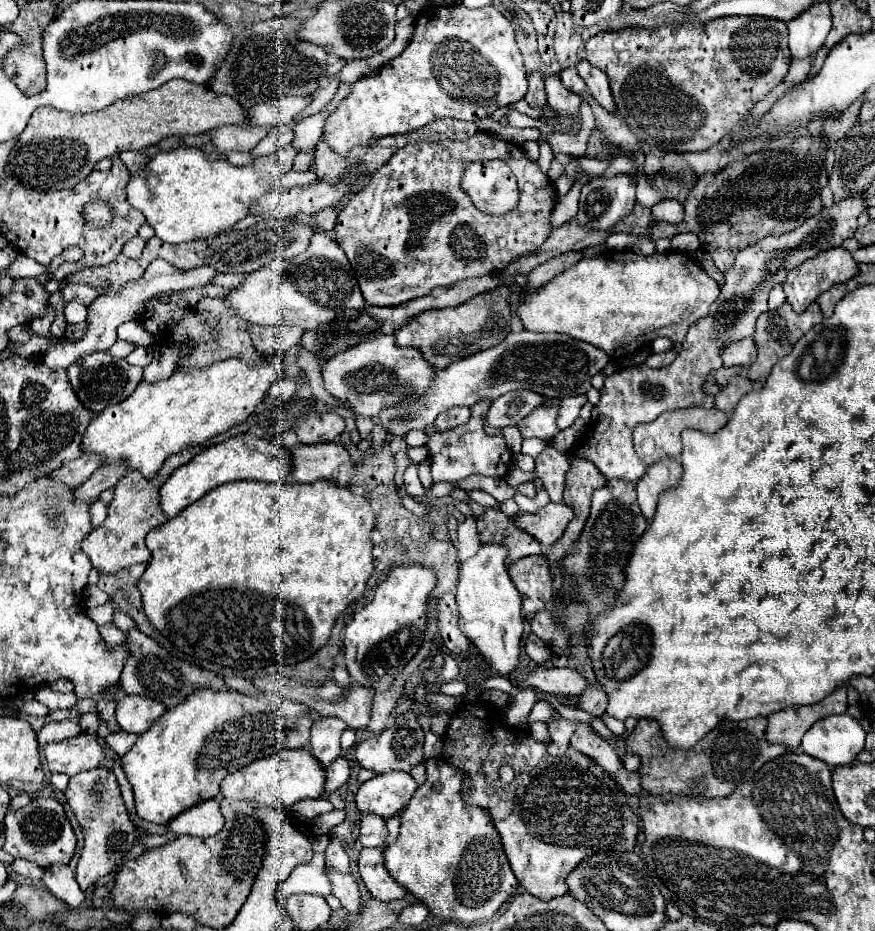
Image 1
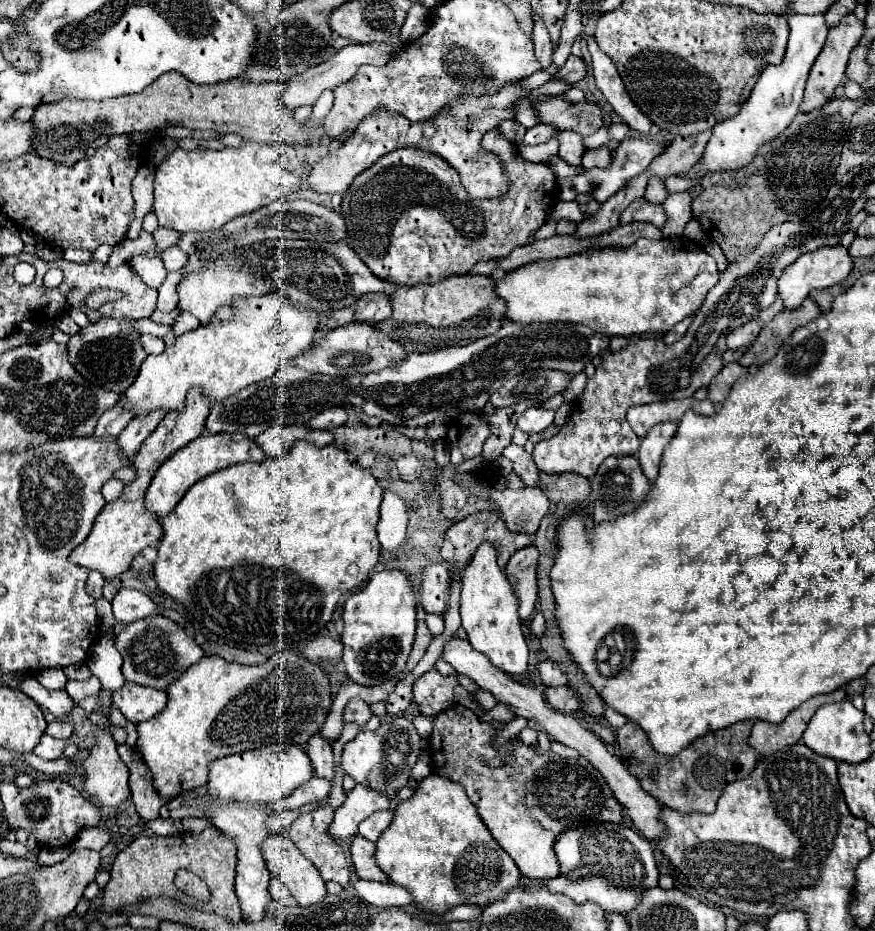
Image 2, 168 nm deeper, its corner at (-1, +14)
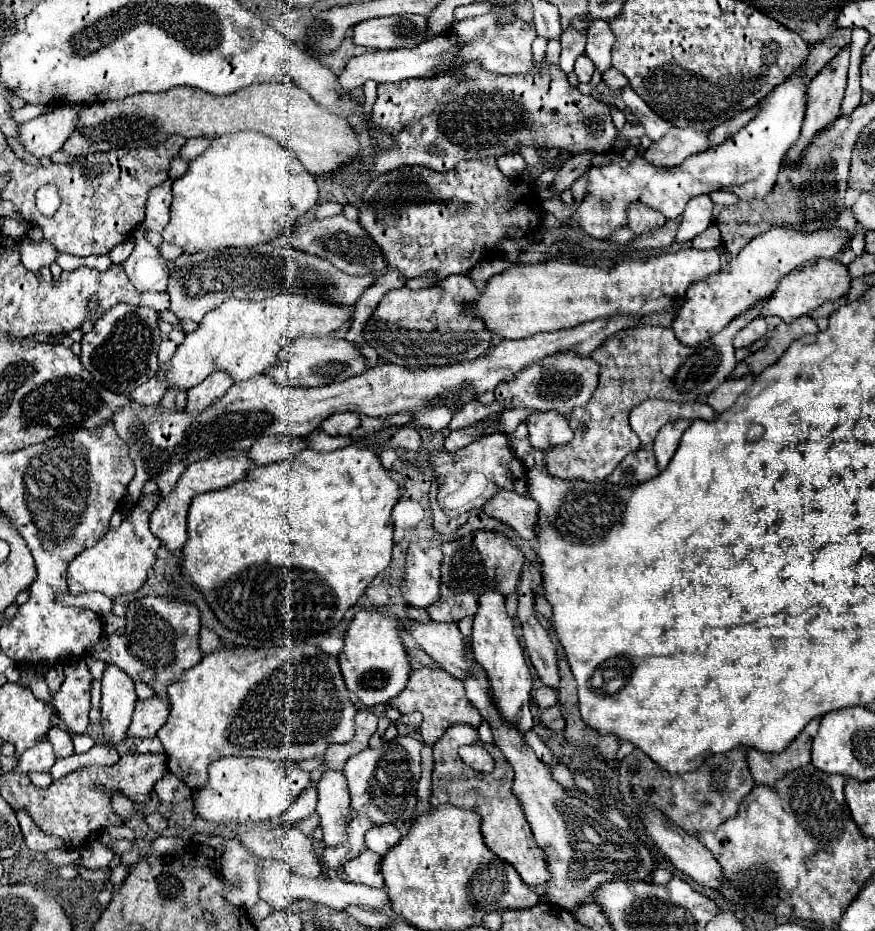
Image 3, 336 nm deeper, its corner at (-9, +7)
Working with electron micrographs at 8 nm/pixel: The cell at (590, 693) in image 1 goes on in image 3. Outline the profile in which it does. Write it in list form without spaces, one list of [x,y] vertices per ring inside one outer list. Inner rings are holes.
[[[558,704],[542,710],[540,722],[542,722],[544,726],[552,728],[552,730],[562,730],[562,728],[566,726],[566,720],[564,720],[564,716],[562,716],[562,708],[558,708]]]

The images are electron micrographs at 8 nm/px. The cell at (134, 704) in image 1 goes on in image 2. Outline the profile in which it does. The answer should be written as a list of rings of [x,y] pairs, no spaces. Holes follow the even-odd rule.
[[[126,683],[122,689],[114,691],[114,705],[122,711],[122,715],[132,723],[142,723],[152,719],[166,707],[166,693],[142,687],[134,683]]]

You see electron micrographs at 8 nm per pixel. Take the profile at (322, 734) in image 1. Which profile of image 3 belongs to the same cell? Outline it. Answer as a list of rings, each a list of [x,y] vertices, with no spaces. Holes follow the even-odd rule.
[[[324,770],[322,778],[316,784],[318,788],[318,808],[316,812],[320,814],[322,820],[322,830],[324,830],[324,844],[340,844],[346,840],[346,816],[348,816],[348,806],[350,806],[350,796],[348,796],[348,782],[344,780],[342,772],[334,770]]]

